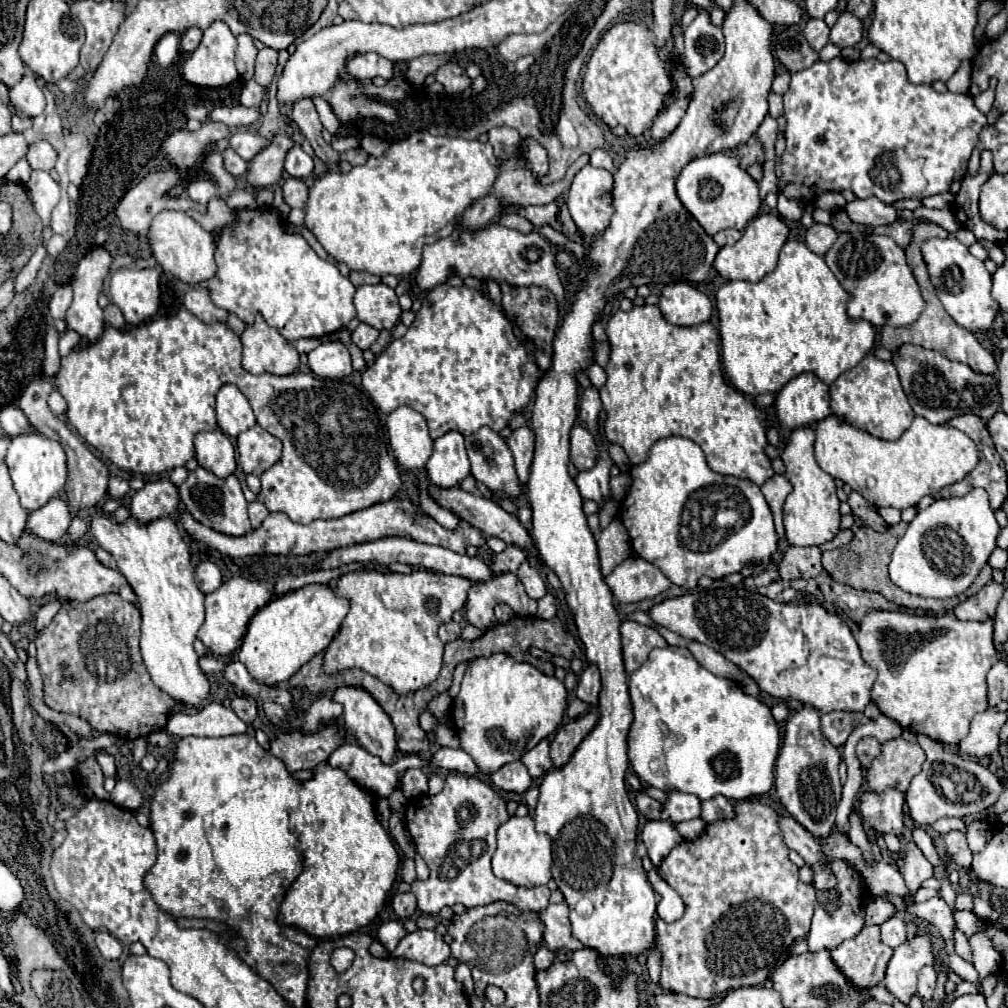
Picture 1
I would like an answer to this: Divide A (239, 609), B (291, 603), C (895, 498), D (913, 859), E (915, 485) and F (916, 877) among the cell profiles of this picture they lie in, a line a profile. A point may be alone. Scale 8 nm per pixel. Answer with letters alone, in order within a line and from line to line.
A
B
C E
D F

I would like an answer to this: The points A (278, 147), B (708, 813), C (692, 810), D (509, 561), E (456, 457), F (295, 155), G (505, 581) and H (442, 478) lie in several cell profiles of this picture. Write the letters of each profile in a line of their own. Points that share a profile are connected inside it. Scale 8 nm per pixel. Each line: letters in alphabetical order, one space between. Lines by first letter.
A
B
C
D
E H
F
G

